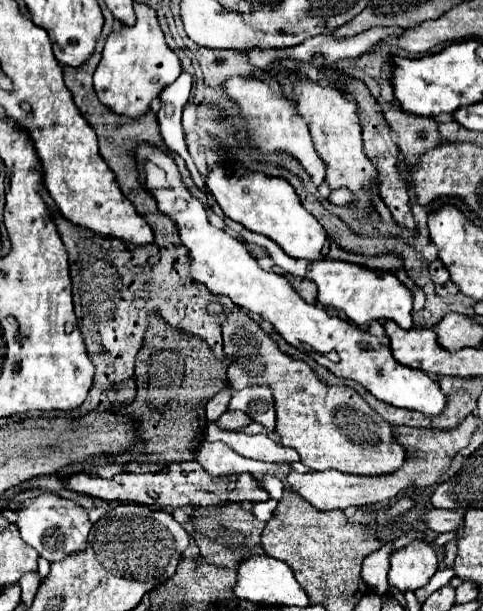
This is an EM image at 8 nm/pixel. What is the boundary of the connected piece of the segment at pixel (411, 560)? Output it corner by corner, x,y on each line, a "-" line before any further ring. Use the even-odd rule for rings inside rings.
411,541
407,547
393,551
389,557
389,589
405,593
427,585
427,581
437,573
437,563
439,559
435,555
435,549
427,541

